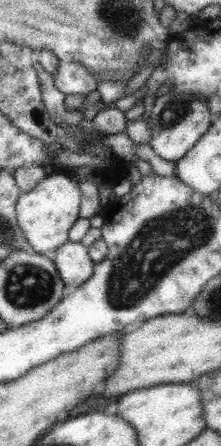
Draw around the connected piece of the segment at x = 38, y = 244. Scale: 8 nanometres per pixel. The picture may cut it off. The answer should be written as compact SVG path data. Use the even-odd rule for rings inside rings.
M68 172L47 175L29 192L20 194L16 206L17 218L34 253L41 253L50 259L55 258L55 252L68 242L71 227L80 217L81 201L79 182Z

